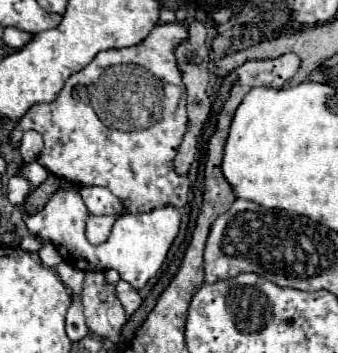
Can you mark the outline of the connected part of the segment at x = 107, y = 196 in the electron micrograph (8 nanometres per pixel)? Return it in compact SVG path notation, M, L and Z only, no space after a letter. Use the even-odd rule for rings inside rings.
M81 187L79 193L91 215L111 215L121 211L121 203L105 187Z

